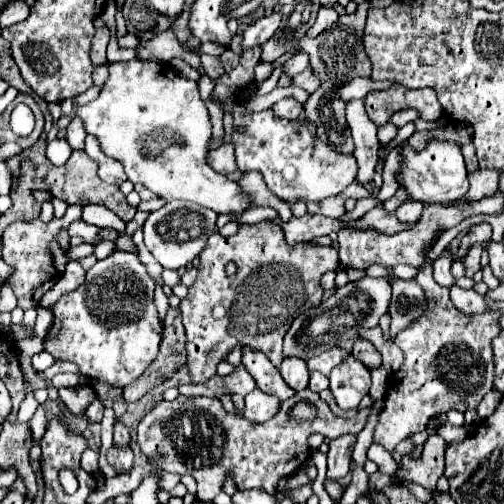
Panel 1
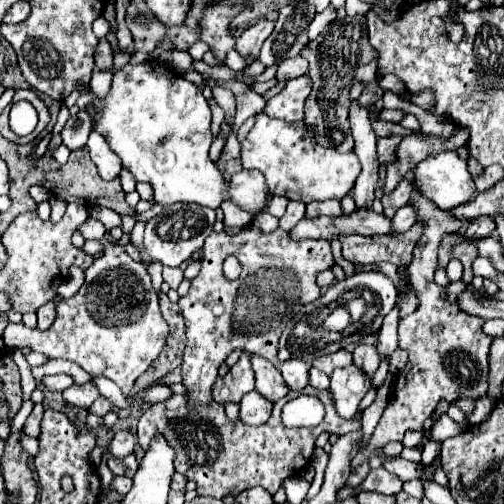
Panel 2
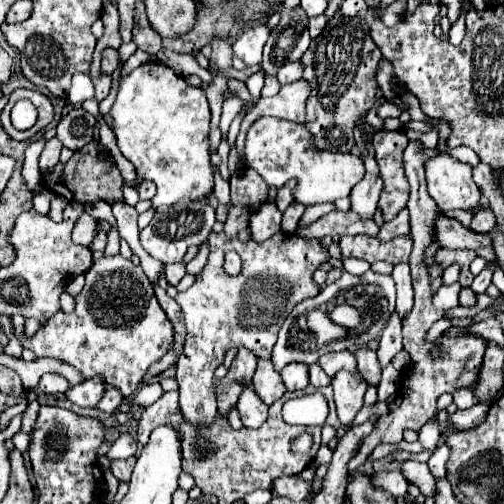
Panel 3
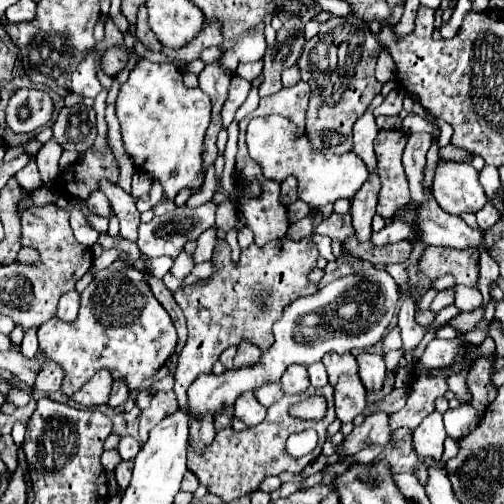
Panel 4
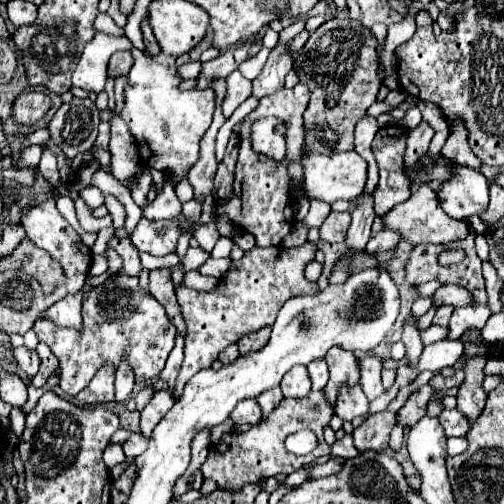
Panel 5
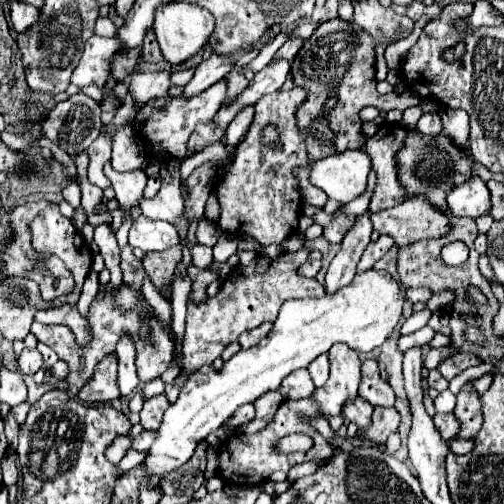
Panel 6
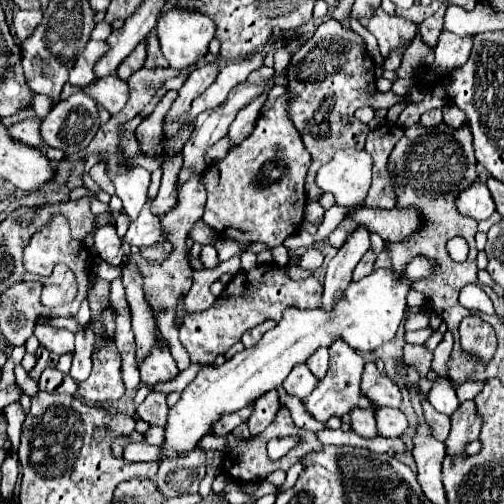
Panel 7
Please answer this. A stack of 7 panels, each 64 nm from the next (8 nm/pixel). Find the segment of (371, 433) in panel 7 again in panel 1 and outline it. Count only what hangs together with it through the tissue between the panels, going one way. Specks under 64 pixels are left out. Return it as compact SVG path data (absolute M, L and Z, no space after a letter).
M348 354L344 362L332 370L330 390L342 410L354 408L370 390L370 370Z

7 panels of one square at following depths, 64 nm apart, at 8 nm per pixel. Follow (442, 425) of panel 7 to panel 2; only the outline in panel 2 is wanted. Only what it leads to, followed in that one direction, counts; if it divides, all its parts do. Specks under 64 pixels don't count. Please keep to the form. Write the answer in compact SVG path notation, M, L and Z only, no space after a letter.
M482 396L480 400L476 400L476 408L474 408L472 416L470 416L470 424L484 422L490 416L492 408L494 408L494 400L490 396Z

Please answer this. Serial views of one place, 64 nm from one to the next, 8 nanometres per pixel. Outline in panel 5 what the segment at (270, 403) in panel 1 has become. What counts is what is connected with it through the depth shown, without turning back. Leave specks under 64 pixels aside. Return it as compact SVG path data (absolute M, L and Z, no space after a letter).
M242 400L230 414L234 424L258 424L262 420L262 410L256 400Z

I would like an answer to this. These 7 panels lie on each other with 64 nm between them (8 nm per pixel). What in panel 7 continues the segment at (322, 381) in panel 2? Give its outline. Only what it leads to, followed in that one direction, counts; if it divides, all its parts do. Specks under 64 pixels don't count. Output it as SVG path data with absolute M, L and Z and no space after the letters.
M320 348L306 364L308 364L310 372L314 372L314 376L318 380L322 380L326 376L326 370L328 370L328 350L326 348Z

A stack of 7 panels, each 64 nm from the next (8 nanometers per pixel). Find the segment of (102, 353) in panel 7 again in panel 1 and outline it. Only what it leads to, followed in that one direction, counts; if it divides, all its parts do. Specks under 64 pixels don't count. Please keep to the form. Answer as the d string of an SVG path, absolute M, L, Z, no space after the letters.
M82 384L82 386L76 386L76 388L60 388L58 394L60 394L60 400L64 402L64 406L68 408L68 412L74 414L74 416L84 414L88 404L96 396L96 392L88 384Z

